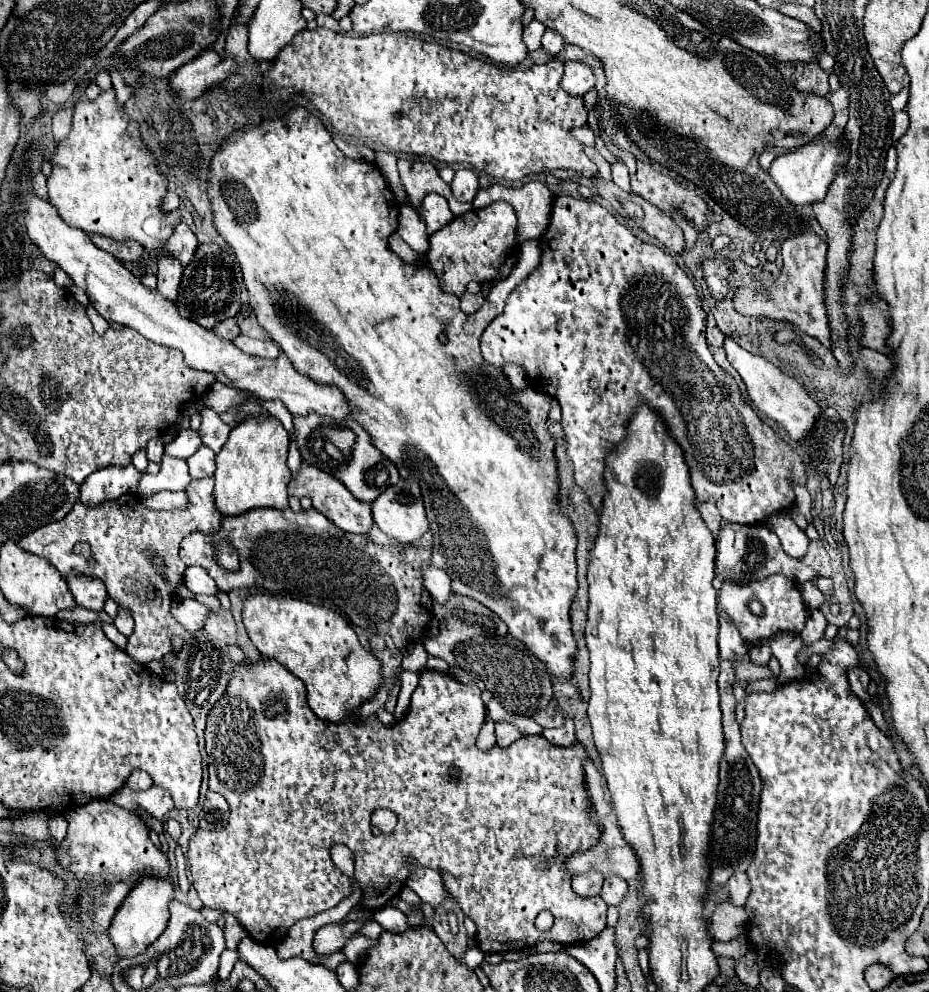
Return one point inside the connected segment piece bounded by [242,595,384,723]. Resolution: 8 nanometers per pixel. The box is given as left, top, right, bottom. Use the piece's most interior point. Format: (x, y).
(315, 644)

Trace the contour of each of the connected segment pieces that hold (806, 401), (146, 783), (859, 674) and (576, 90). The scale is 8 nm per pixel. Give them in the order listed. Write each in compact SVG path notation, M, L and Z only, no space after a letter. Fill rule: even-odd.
M726 337L724 351L726 351L730 365L740 373L742 381L746 383L748 395L758 411L762 411L766 417L770 417L778 425L782 425L794 441L800 441L804 435L810 433L810 427L814 425L814 419L816 419L820 407L796 379L782 373L776 365L772 365L764 357L742 349L732 337Z
M136 769L136 771L128 777L126 785L128 785L132 791L144 791L146 787L152 787L152 779L150 779L150 775L148 775L146 771Z
M850 667L846 669L846 677L848 677L848 683L850 683L850 689L854 695L858 695L862 701L872 701L872 697L866 693L866 687L868 687L868 675L862 667Z
M570 61L564 65L564 77L562 77L562 89L568 95L586 95L590 89L594 87L594 75L592 69L578 63L578 61Z

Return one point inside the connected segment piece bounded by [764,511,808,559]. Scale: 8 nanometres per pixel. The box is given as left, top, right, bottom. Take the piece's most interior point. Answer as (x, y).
(795, 543)

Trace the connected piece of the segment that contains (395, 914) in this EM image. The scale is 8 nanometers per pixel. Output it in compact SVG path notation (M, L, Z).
M384 907L382 911L376 911L374 913L374 919L386 929L386 931L392 931L392 933L404 933L410 929L408 925L408 917L396 909L396 907Z

